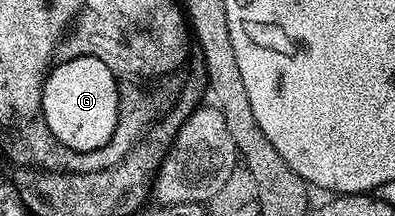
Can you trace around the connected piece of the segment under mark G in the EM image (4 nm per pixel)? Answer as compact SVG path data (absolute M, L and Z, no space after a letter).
M73 56L51 67L43 82L43 114L49 130L66 150L77 154L108 143L116 130L119 85L100 58Z

